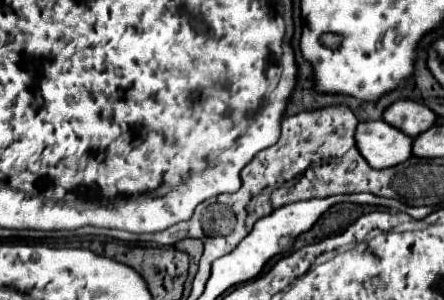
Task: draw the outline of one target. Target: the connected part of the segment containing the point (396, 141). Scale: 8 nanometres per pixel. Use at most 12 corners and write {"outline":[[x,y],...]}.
{"outline":[[384,120],[358,122],[358,152],[376,170],[412,156],[412,138]]}

